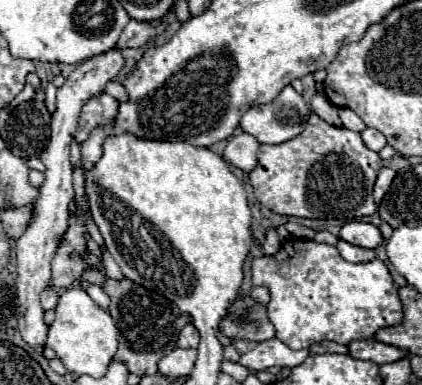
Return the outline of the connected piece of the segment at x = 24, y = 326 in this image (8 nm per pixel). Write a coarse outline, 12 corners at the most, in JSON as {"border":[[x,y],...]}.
{"border":[[118,48],[76,66],[58,88],[46,180],[16,242],[18,330],[38,354],[40,292],[68,228],[70,144],[82,106],[124,68]]}

